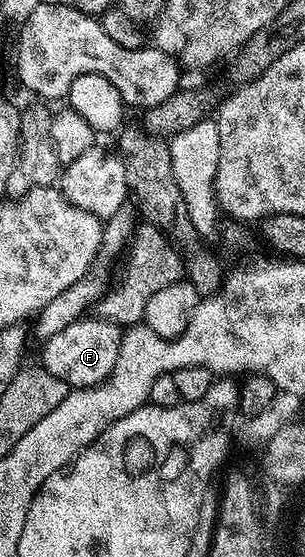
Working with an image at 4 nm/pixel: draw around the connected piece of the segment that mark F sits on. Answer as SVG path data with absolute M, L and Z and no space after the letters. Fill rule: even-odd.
M93 318L74 320L60 334L45 341L42 352L41 367L60 379L71 389L91 388L104 382L112 374L116 360L120 354L123 329L110 320Z

